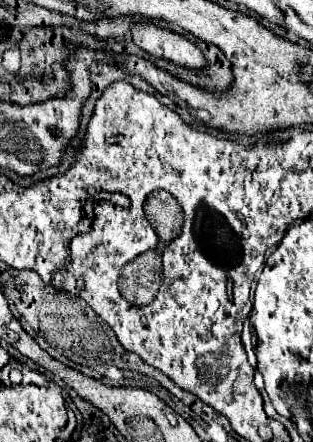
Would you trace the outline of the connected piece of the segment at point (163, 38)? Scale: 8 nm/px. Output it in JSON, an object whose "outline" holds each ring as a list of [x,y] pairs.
{"outline":[[[141,23],[133,25],[131,29],[133,43],[139,45],[143,51],[147,51],[153,57],[167,59],[175,65],[187,67],[187,69],[205,69],[209,65],[207,57],[199,47],[195,47],[185,37],[171,33],[167,29],[159,29],[153,23]]]}

